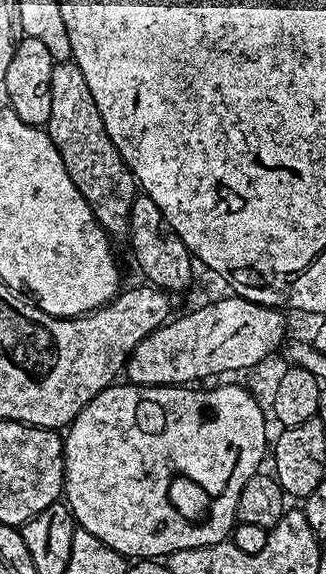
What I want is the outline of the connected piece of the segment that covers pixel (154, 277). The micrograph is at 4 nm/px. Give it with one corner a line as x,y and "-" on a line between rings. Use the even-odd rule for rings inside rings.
143,193
137,194
136,200
130,205
130,219
126,243
132,246
132,255
136,258
136,267
145,275
151,286
160,291
177,293
184,291
192,283
192,267
194,260
186,245
174,233
174,229
162,217
162,209
150,201
150,197

